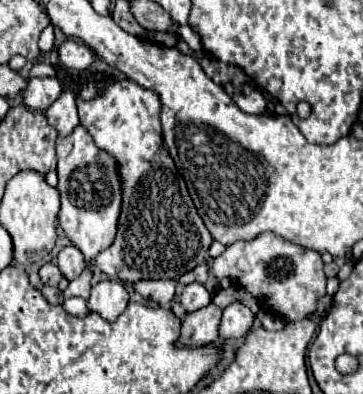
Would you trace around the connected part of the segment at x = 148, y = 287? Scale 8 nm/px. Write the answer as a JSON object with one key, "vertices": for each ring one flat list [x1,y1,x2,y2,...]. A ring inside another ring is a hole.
{"vertices":[[139,280,133,286,145,300,153,300,155,304,165,306,175,296,175,284,175,280]]}

